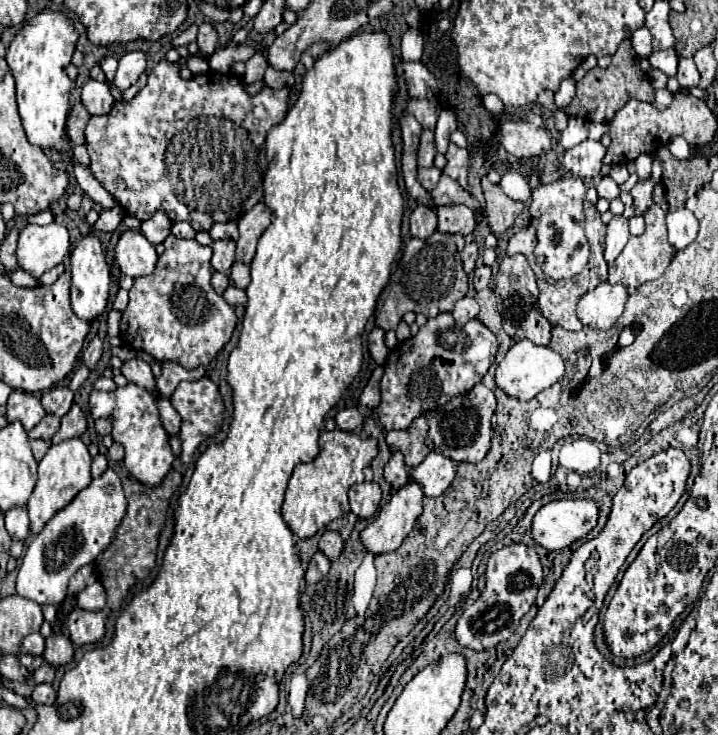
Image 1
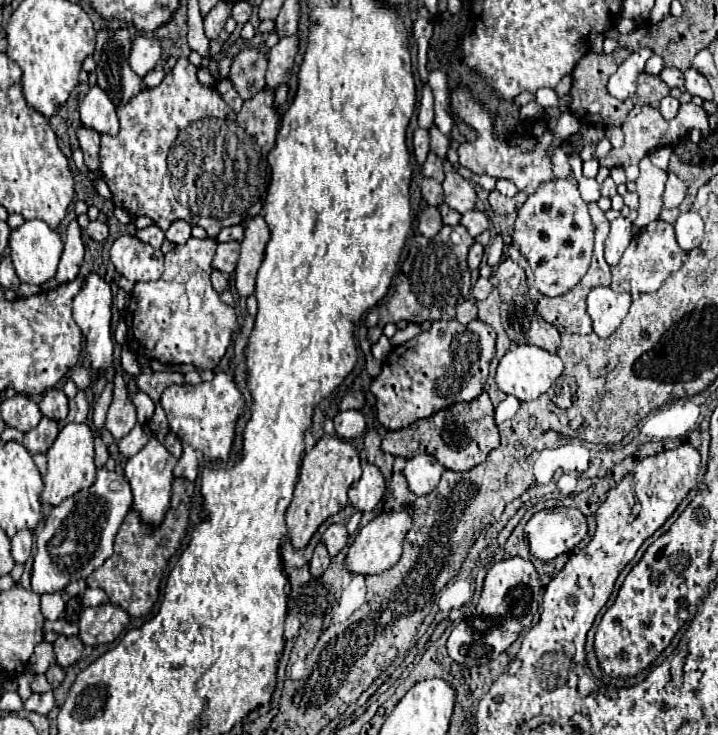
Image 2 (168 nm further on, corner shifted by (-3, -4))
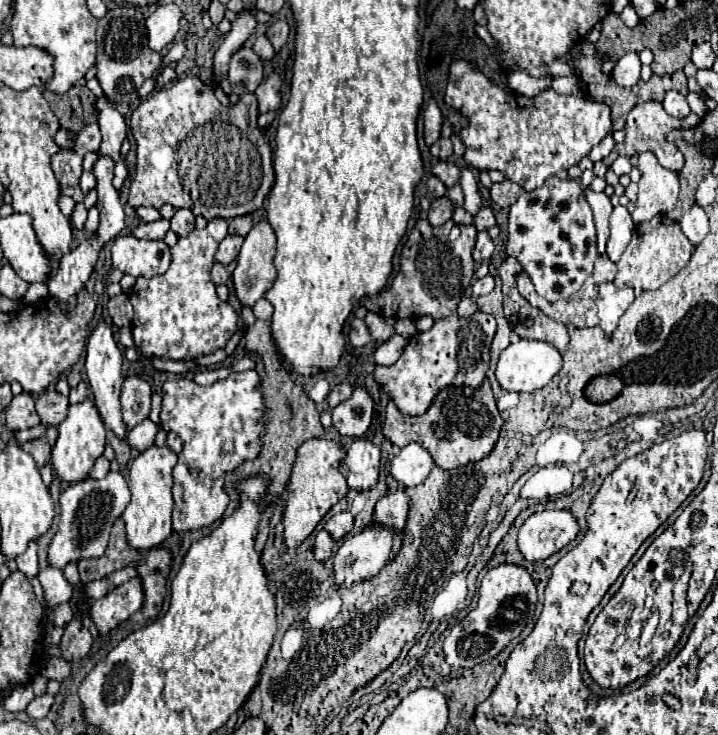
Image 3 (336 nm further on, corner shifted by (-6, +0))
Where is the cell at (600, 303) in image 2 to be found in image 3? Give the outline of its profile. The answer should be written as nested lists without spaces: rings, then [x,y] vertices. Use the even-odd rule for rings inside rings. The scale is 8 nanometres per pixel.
[[[603,283],[599,287],[599,295],[595,299],[599,309],[599,327],[605,333],[613,333],[621,315],[633,303],[635,295],[631,287],[615,287],[613,283]]]

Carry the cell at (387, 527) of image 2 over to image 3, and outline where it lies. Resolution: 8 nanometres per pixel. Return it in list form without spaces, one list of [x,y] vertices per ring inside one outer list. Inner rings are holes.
[[[367,527],[361,533],[357,533],[355,537],[345,539],[343,545],[339,547],[339,551],[333,555],[333,581],[339,587],[343,587],[343,585],[351,585],[351,583],[365,581],[365,579],[379,575],[379,571],[387,565],[393,537],[395,537],[393,531],[389,531],[385,527]]]

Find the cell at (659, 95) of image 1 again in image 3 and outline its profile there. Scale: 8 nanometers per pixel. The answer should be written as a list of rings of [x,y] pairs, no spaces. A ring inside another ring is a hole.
[[[667,91],[667,93],[665,93],[663,107],[665,107],[665,111],[667,111],[671,117],[675,117],[675,119],[685,119],[685,117],[691,113],[691,109],[689,109],[689,105],[687,105],[687,99],[685,99],[681,93],[677,93],[677,91]]]

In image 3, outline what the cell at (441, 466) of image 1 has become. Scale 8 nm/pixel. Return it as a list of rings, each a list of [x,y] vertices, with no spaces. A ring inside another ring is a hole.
[[[409,443],[391,459],[391,469],[389,473],[393,479],[403,485],[403,487],[415,487],[423,483],[429,475],[429,471],[435,467],[431,455],[419,445],[419,443]]]

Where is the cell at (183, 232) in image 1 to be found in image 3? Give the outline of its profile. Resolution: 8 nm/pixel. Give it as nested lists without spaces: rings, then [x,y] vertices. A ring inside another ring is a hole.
[[[177,209],[177,213],[171,219],[171,229],[179,235],[185,237],[195,229],[195,215],[189,209]]]

